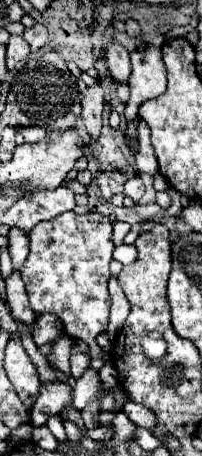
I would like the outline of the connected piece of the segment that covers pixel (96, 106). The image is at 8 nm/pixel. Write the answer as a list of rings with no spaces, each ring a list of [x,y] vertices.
[[[97,82],[95,86],[87,88],[81,100],[83,106],[83,122],[85,122],[85,130],[87,130],[87,138],[89,142],[97,142],[99,140],[99,132],[101,132],[101,114],[103,114],[103,88],[101,82]]]

